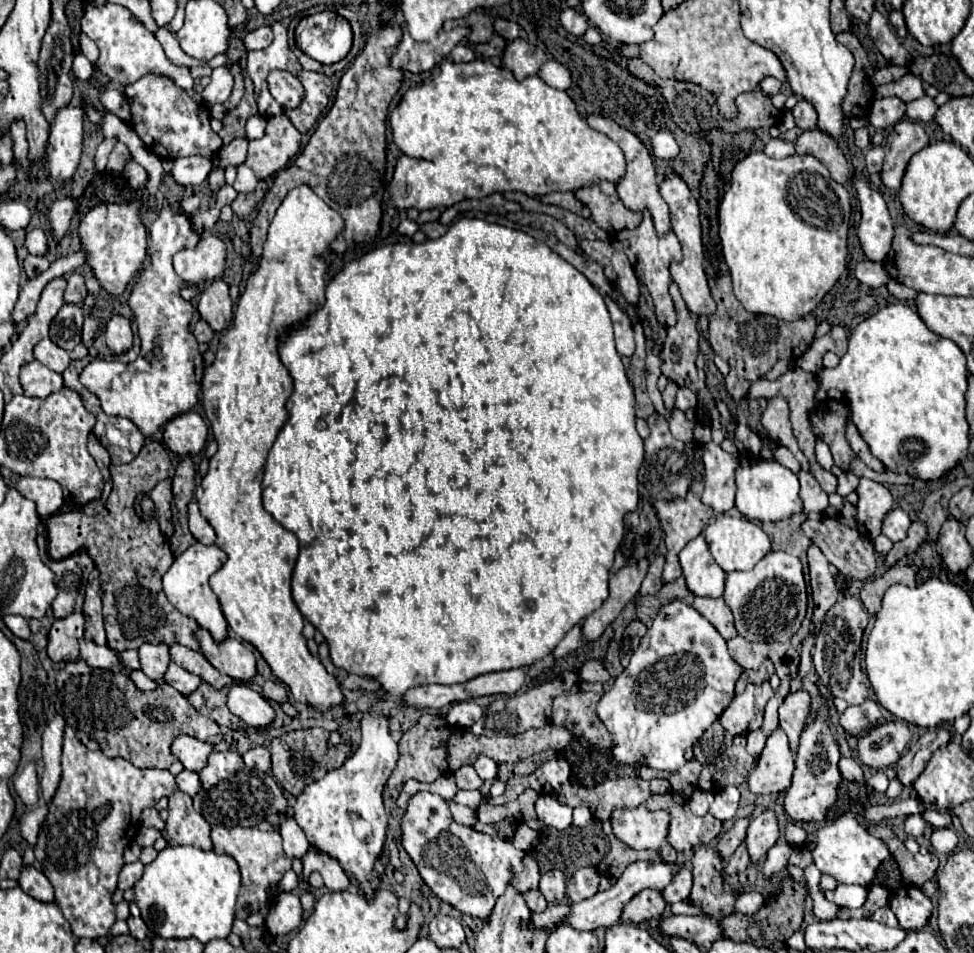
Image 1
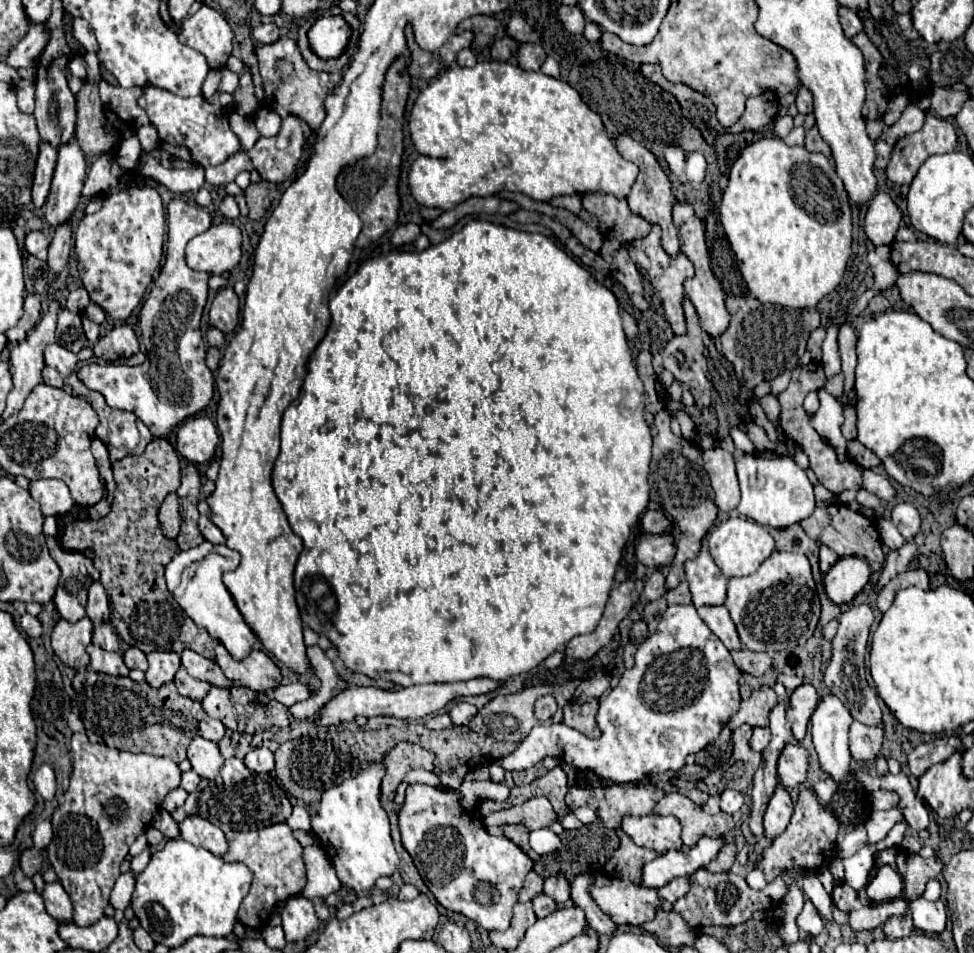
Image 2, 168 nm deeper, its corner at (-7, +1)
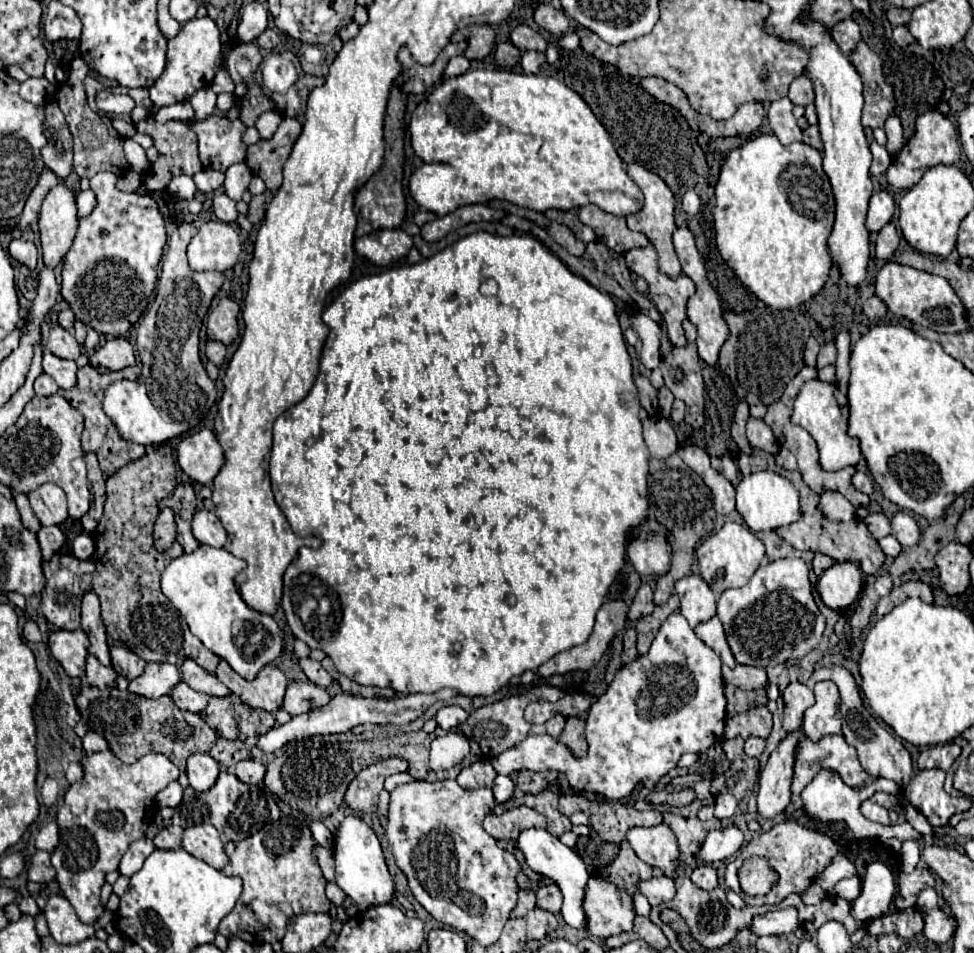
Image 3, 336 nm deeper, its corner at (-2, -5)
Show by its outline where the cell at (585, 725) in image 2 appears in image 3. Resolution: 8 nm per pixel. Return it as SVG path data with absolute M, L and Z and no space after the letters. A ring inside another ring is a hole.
M569 716L567 718L567 724L559 736L559 742L569 746L569 750L575 754L575 756L585 756L587 754L587 740L585 740L585 722L577 716Z

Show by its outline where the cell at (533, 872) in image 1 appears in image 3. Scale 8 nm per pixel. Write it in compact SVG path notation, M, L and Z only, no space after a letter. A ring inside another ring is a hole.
M519 890L519 902L513 910L513 916L525 916L531 908L535 908L535 892L533 890Z

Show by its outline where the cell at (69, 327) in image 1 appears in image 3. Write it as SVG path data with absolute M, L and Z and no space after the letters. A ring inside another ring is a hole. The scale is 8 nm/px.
M59 324L51 328L45 348L51 350L55 356L67 358L67 360L77 360L81 356L81 344L75 340L75 336L69 330L61 328Z

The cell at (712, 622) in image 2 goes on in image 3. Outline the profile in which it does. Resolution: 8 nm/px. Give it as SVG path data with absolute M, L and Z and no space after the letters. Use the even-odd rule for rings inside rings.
M713 616L713 618L707 620L707 622L697 624L695 634L697 634L709 648L713 648L713 650L721 656L721 662L723 662L723 664L735 666L735 658L733 658L733 652L731 652L731 648L729 648L729 644L727 644L727 638L725 638L725 632L723 632L723 624L719 622L717 616Z

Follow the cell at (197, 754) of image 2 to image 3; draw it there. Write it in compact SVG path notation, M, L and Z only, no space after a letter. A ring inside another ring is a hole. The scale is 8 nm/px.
M193 752L187 758L187 776L195 792L205 792L215 784L219 776L219 764L207 752Z

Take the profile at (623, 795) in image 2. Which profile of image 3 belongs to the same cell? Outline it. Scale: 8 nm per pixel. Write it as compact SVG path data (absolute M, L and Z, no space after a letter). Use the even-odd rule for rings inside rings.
M563 794L559 798L559 810L565 816L571 816L575 810L581 810L587 818L593 830L607 842L621 844L625 840L625 832L633 826L657 826L661 824L661 812L649 808L649 810L637 810L633 804L623 802L597 802L587 800L585 796L577 794Z

